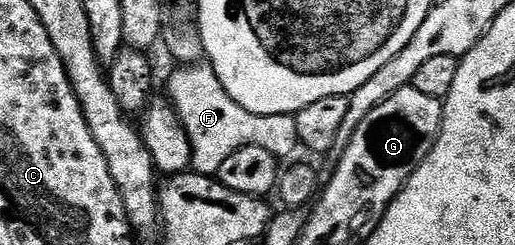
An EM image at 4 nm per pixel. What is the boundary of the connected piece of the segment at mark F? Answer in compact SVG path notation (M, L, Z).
M208 62L180 66L168 80L167 95L177 110L182 128L188 134L191 169L202 176L217 175L229 154L244 146L258 146L279 160L297 149L298 135L293 115L254 115L244 110L224 90L219 76Z

